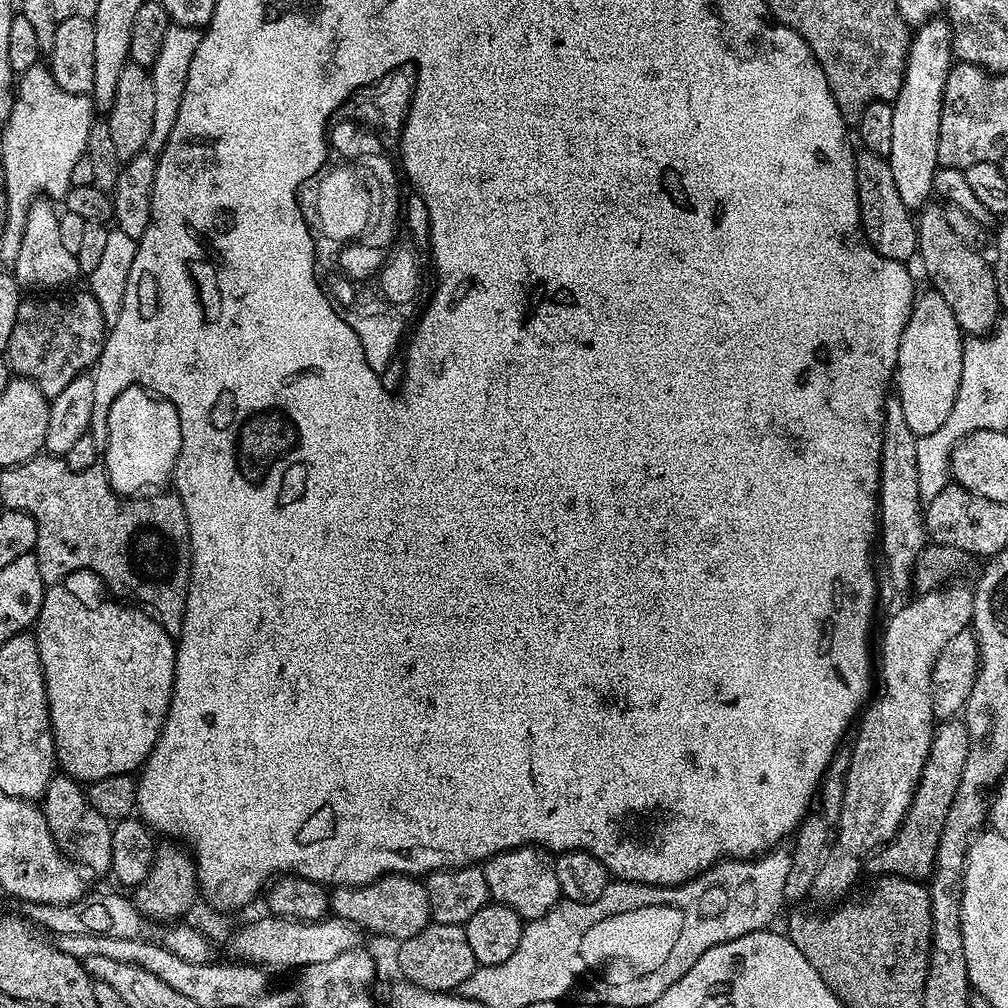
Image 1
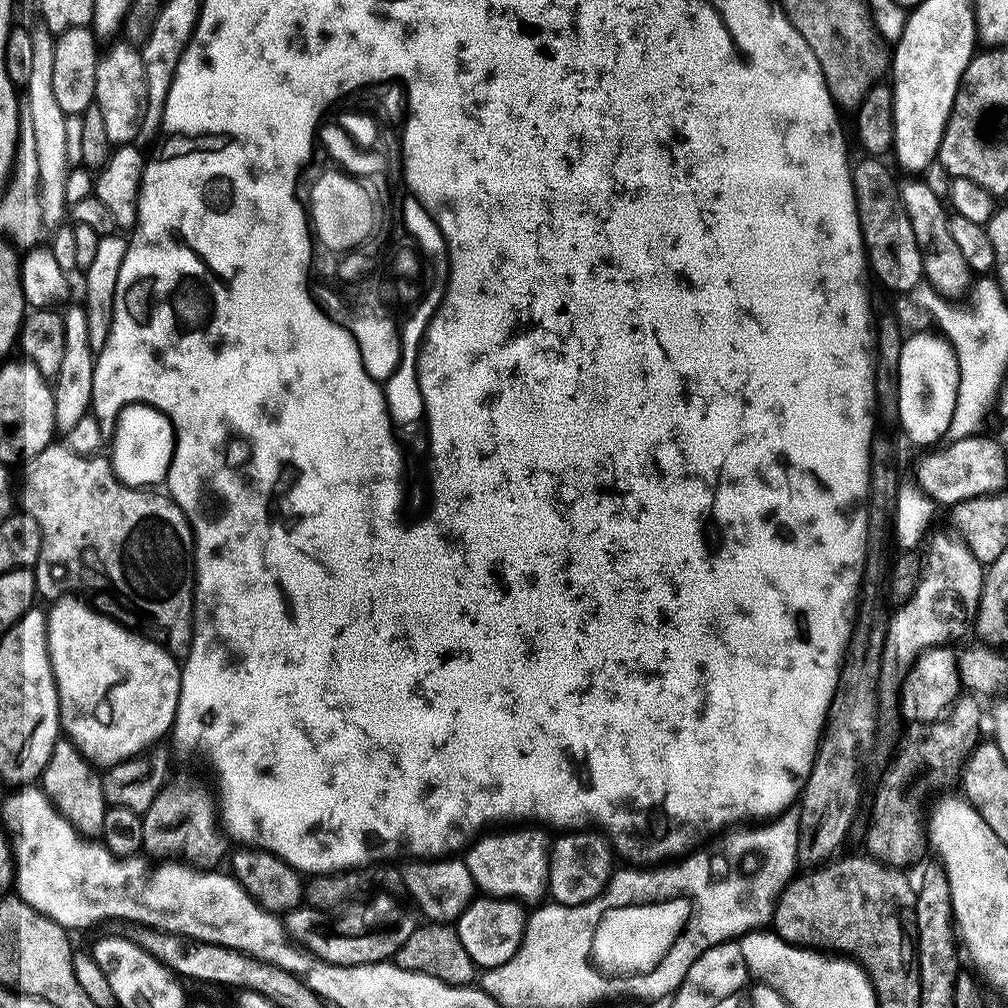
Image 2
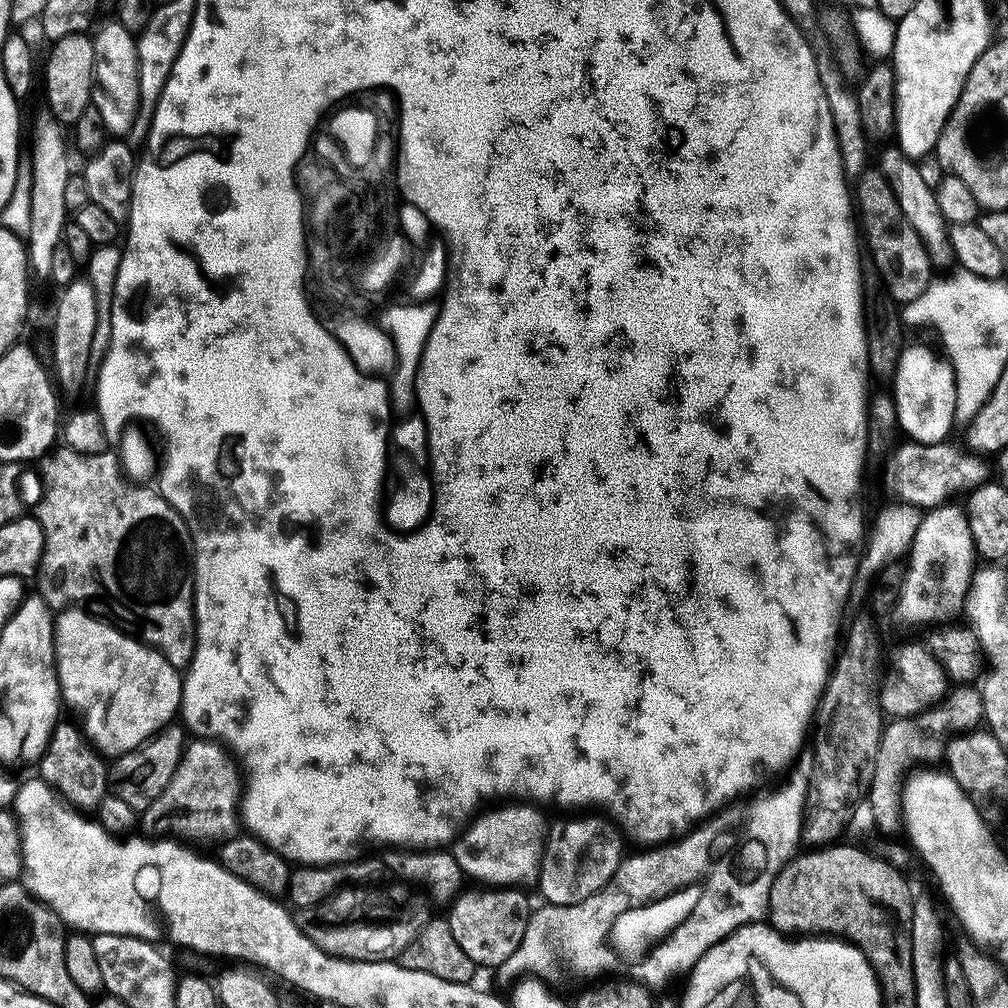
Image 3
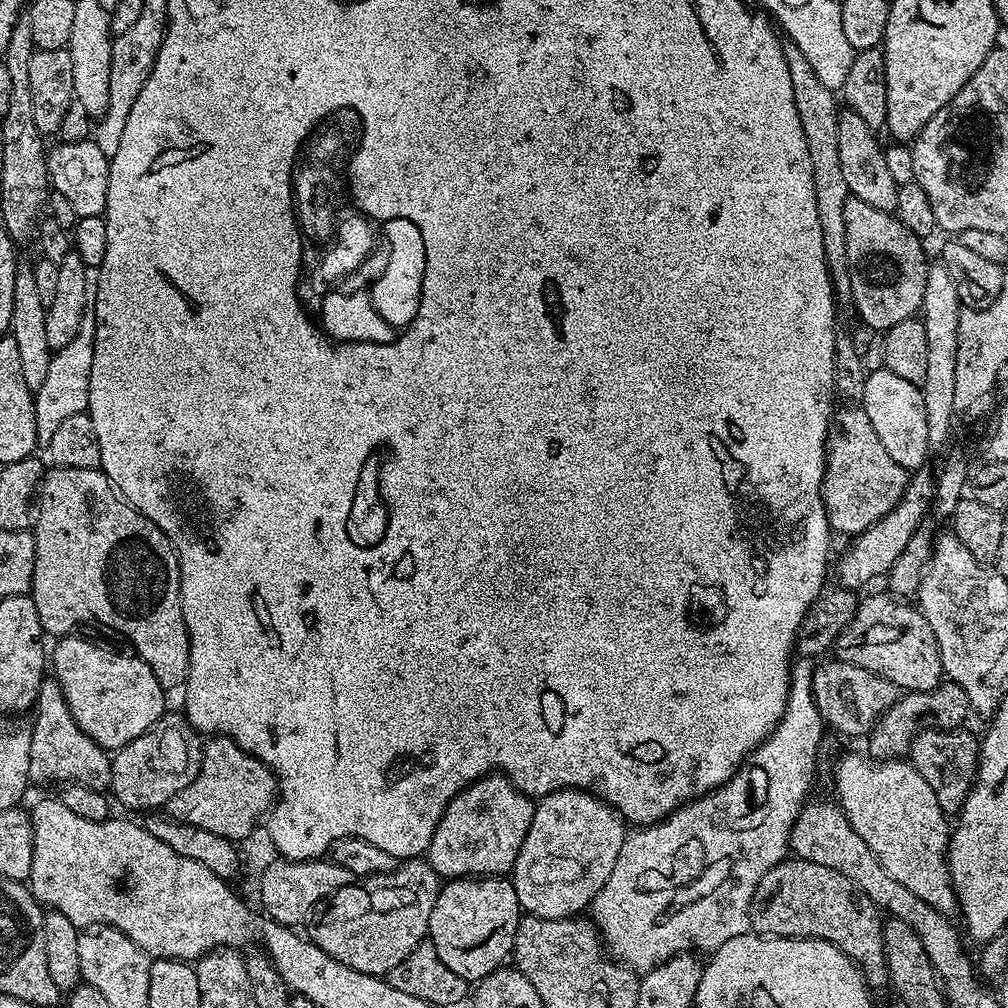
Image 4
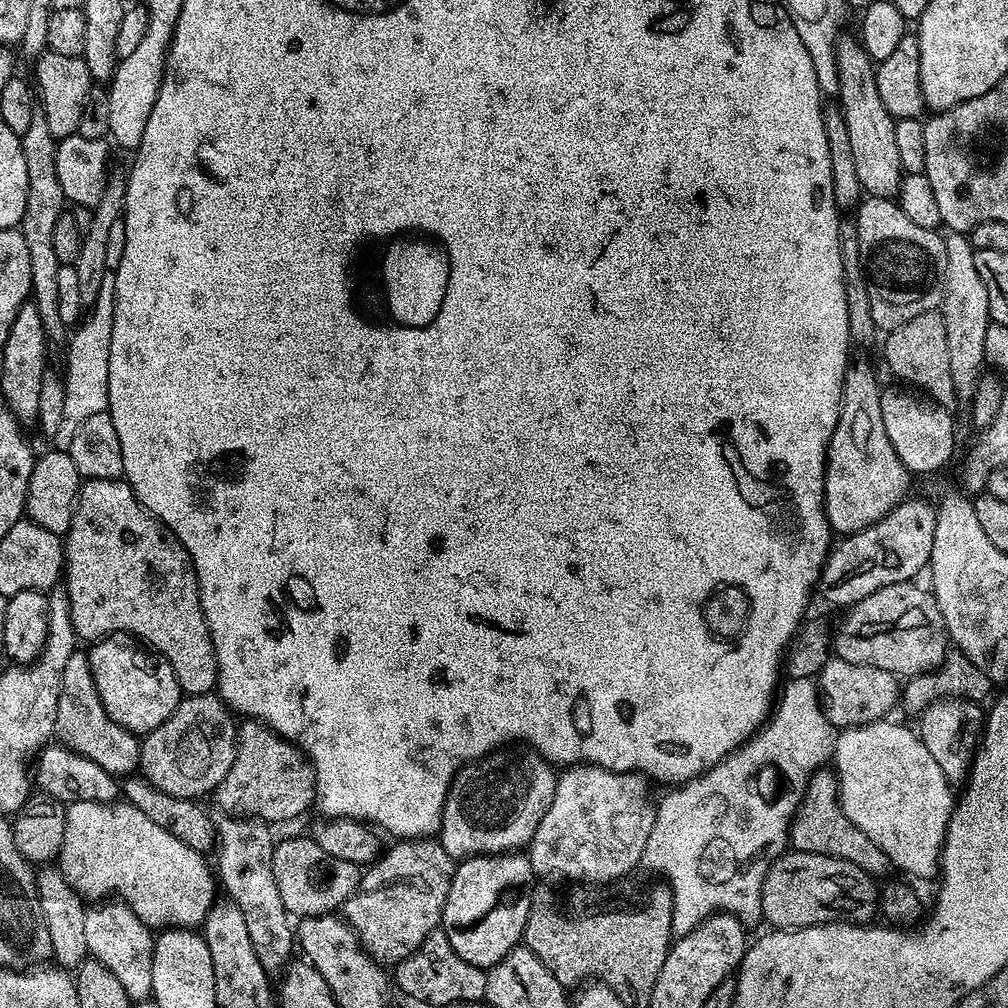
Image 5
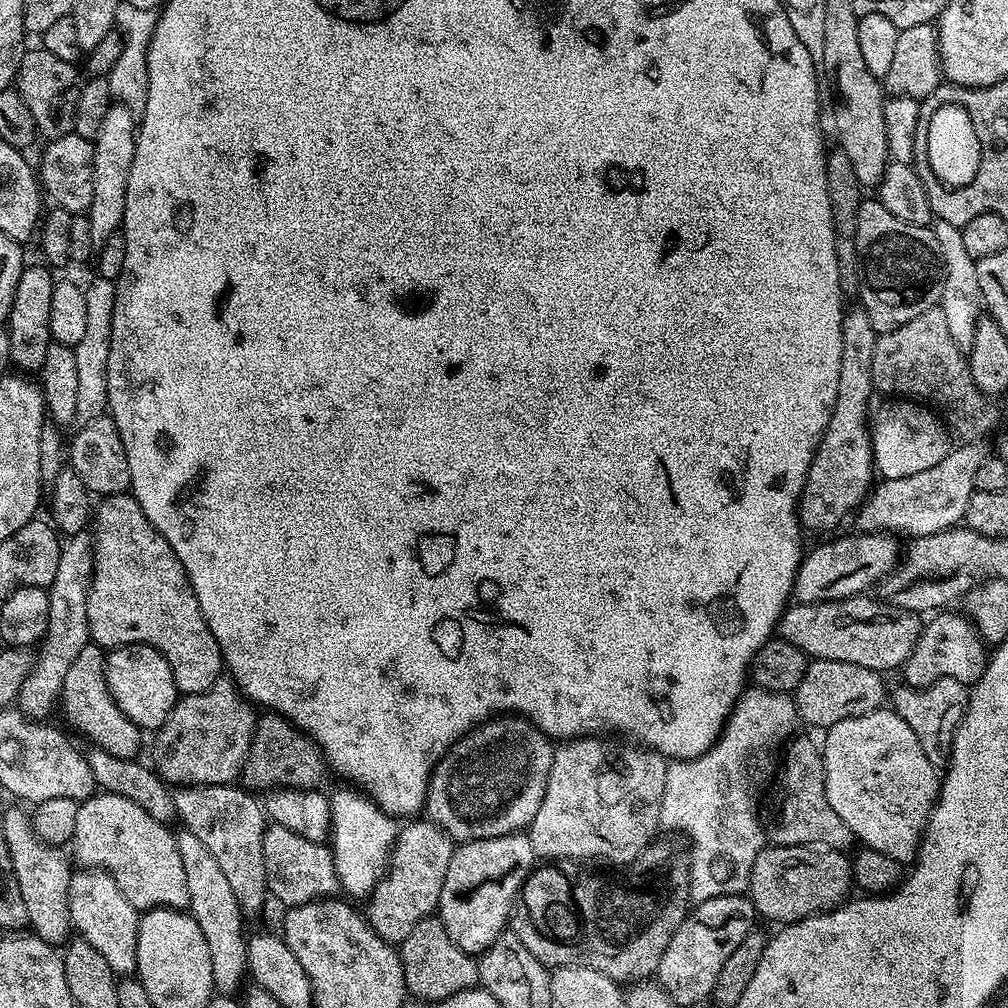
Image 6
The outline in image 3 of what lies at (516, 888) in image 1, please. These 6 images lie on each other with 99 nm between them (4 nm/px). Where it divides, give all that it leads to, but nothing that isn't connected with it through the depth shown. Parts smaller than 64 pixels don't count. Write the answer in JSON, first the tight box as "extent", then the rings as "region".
{"extent":[450,802,546,886],"region":[[[524,802],[509,804],[512,804],[509,808],[496,808],[493,812],[481,811],[461,831],[450,848],[465,877],[472,879],[473,876],[484,886],[535,885],[540,879],[540,860],[544,857],[546,839],[544,816],[539,807]]]}

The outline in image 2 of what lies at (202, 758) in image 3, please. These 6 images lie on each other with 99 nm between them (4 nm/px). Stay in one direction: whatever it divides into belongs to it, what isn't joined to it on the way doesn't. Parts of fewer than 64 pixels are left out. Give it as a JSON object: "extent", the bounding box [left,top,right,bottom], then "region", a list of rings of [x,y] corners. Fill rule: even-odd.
{"extent":[141,788,229,871],"region":[[[165,788],[142,814],[143,844],[141,851],[154,862],[175,860],[195,868],[197,871],[213,871],[220,866],[222,858],[229,853],[225,837],[210,820],[208,800],[194,792],[176,792]],[[192,810],[192,812],[188,812]],[[186,820],[186,822],[181,822]],[[217,830],[217,832],[216,832]],[[224,839],[224,840],[223,840]]]}

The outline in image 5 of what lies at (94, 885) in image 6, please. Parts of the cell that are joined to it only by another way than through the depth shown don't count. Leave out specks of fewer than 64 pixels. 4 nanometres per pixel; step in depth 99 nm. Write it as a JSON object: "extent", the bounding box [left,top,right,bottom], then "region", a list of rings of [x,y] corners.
{"extent":[86,902,153,1002],"region":[[[96,902],[86,911],[86,944],[89,957],[106,966],[122,982],[122,987],[132,1002],[147,1000],[152,995],[153,943],[153,929],[140,921],[129,904]]]}

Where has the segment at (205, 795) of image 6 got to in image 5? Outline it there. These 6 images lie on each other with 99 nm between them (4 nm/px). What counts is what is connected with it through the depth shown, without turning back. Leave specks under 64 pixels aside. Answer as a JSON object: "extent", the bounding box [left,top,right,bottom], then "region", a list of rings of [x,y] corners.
{"extent":[214,814,294,976],"region":[[[224,814],[221,817],[221,820],[215,821],[218,843],[214,849],[214,868],[219,883],[223,891],[224,888],[228,891],[227,899],[236,904],[245,916],[247,933],[262,968],[269,976],[279,975],[294,954],[294,924],[282,906],[278,882],[274,882],[272,855],[276,844],[272,840],[273,829],[263,820],[239,814]]]}

